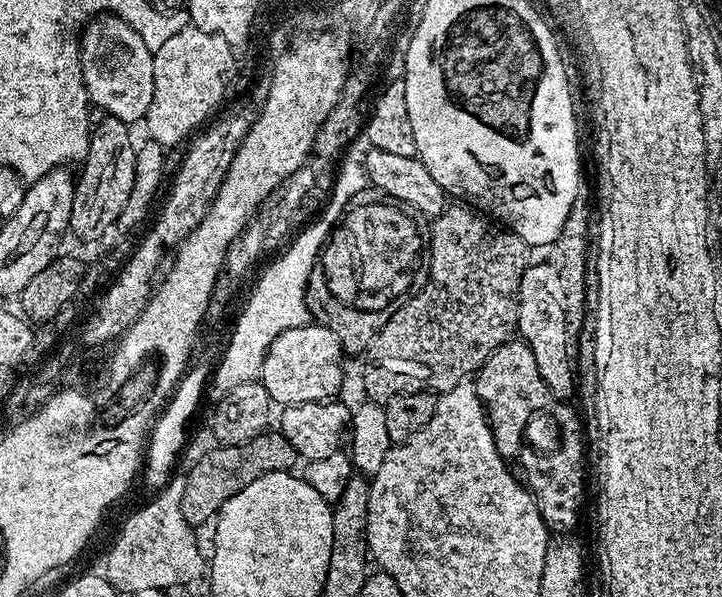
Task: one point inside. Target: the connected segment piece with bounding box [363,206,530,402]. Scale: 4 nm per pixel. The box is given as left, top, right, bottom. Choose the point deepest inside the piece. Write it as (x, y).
(467, 308)

